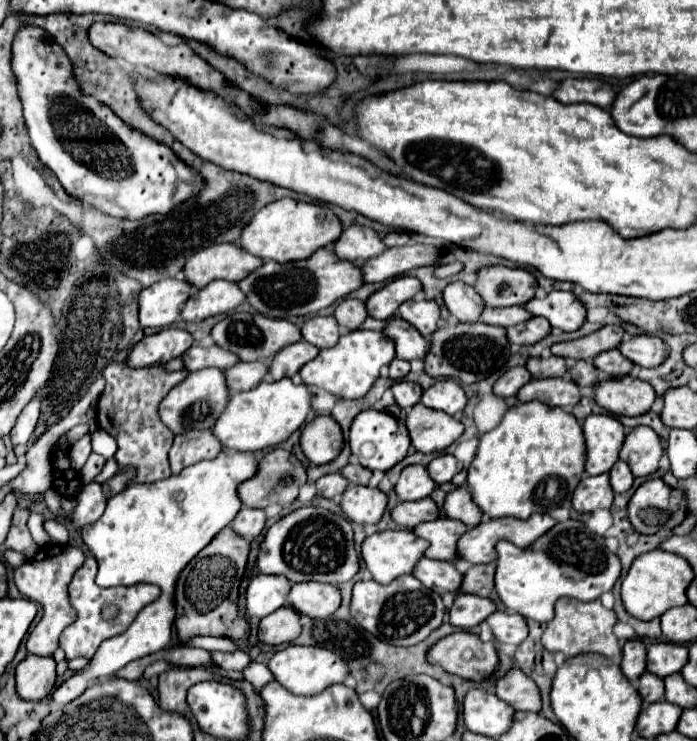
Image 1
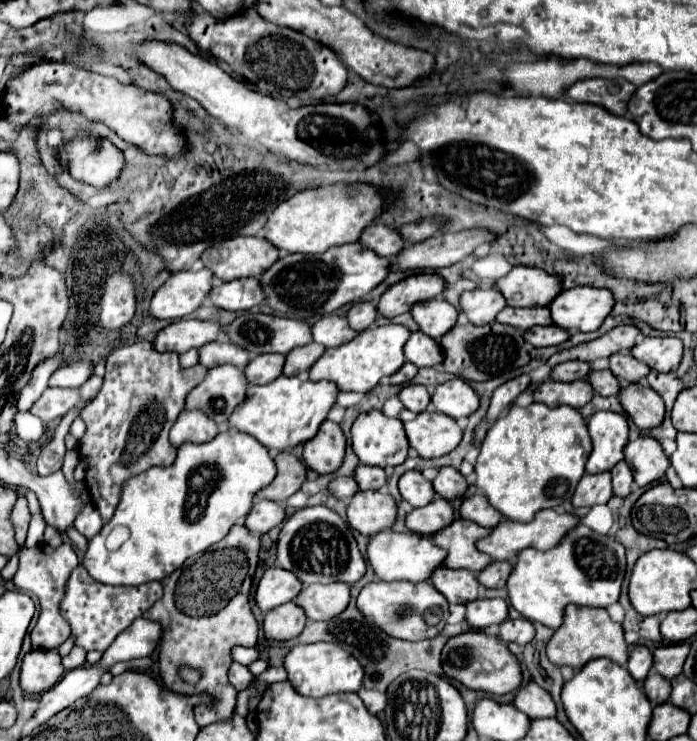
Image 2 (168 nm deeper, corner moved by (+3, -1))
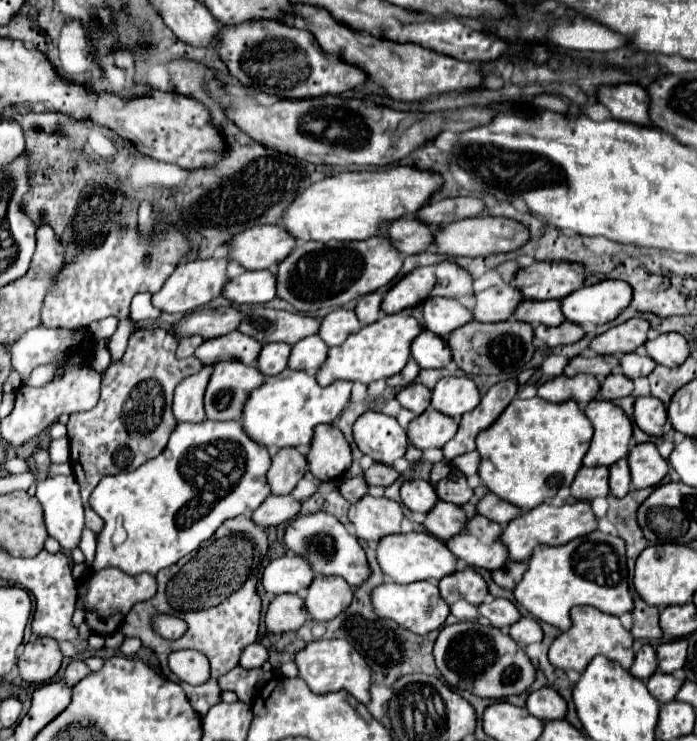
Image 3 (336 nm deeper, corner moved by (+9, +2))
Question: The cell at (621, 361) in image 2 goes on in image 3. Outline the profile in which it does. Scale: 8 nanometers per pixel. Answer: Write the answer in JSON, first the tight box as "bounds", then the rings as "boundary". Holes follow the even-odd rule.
{"bounds":[620,352,656,380],"boundary":[[[630,352],[630,354],[624,354],[620,358],[620,368],[628,378],[634,380],[634,378],[640,378],[640,376],[648,376],[656,368],[656,362],[646,354],[640,356],[636,352]]]}

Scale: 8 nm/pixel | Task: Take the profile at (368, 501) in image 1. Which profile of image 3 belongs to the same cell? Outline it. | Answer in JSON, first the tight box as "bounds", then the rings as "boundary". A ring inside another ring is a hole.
{"bounds":[348,494,404,542],"boundary":[[[368,494],[358,504],[352,504],[348,518],[354,524],[358,538],[366,542],[380,542],[380,538],[400,532],[404,512],[398,502]]]}

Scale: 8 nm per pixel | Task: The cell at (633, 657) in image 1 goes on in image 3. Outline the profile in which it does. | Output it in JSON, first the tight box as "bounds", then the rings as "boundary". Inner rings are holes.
{"bounds":[630,644,658,682],"boundary":[[[646,644],[646,646],[636,654],[630,672],[632,672],[636,678],[640,678],[640,680],[646,682],[646,680],[656,672],[656,670],[658,670],[656,650],[654,650],[650,644]]]}

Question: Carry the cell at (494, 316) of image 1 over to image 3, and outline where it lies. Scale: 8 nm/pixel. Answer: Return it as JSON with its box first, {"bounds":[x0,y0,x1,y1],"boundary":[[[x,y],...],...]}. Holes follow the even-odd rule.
{"bounds":[514,300,566,326],"boundary":[[[524,300],[516,312],[514,312],[516,320],[522,322],[530,322],[532,326],[538,324],[546,324],[546,326],[560,326],[566,318],[562,314],[562,304],[560,300]]]}

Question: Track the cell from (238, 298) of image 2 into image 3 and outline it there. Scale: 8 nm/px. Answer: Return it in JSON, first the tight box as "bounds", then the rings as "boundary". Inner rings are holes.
{"bounds":[222,270,276,304],"boundary":[[[270,270],[244,272],[226,284],[222,296],[236,304],[264,304],[276,296],[276,274]]]}

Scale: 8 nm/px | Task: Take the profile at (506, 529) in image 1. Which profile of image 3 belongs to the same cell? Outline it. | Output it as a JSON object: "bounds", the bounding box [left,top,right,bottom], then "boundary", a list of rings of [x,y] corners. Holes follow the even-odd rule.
{"bounds":[502,502,598,562],"boundary":[[[574,502],[574,504],[562,504],[562,506],[550,506],[550,504],[540,504],[538,508],[520,514],[518,518],[514,518],[502,532],[502,542],[508,546],[510,550],[510,560],[516,562],[526,562],[530,560],[532,552],[536,546],[546,544],[546,546],[562,546],[568,544],[570,540],[578,538],[578,536],[586,536],[590,532],[598,530],[598,522],[596,516],[592,512],[590,502]]]}

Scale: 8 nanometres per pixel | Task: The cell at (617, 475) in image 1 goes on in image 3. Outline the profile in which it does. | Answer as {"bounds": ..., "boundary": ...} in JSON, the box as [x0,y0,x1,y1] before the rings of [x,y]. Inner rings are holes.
{"bounds":[610,460,630,498],"boundary":[[[618,460],[614,466],[610,466],[610,492],[618,498],[630,492],[630,470],[626,460]]]}

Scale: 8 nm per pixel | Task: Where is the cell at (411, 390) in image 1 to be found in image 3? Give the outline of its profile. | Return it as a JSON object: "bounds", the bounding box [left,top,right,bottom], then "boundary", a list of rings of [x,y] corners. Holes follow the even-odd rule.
{"bounds":[396,384,432,416],"boundary":[[[410,384],[410,386],[406,386],[406,388],[402,388],[398,392],[396,400],[404,408],[412,410],[418,416],[418,414],[422,414],[430,406],[430,396],[432,396],[432,392],[426,386],[422,386],[422,384]]]}

